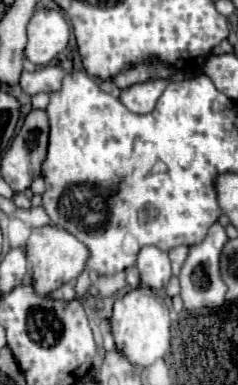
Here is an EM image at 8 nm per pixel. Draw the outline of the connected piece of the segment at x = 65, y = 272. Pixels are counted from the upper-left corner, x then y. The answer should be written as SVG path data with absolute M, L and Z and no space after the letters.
M46 225L40 229L32 229L32 235L26 243L26 257L30 263L30 273L36 291L40 295L48 295L60 289L64 283L74 281L78 279L78 275L82 275L82 271L88 267L90 251L80 239L76 239L68 231L62 231L56 225Z

